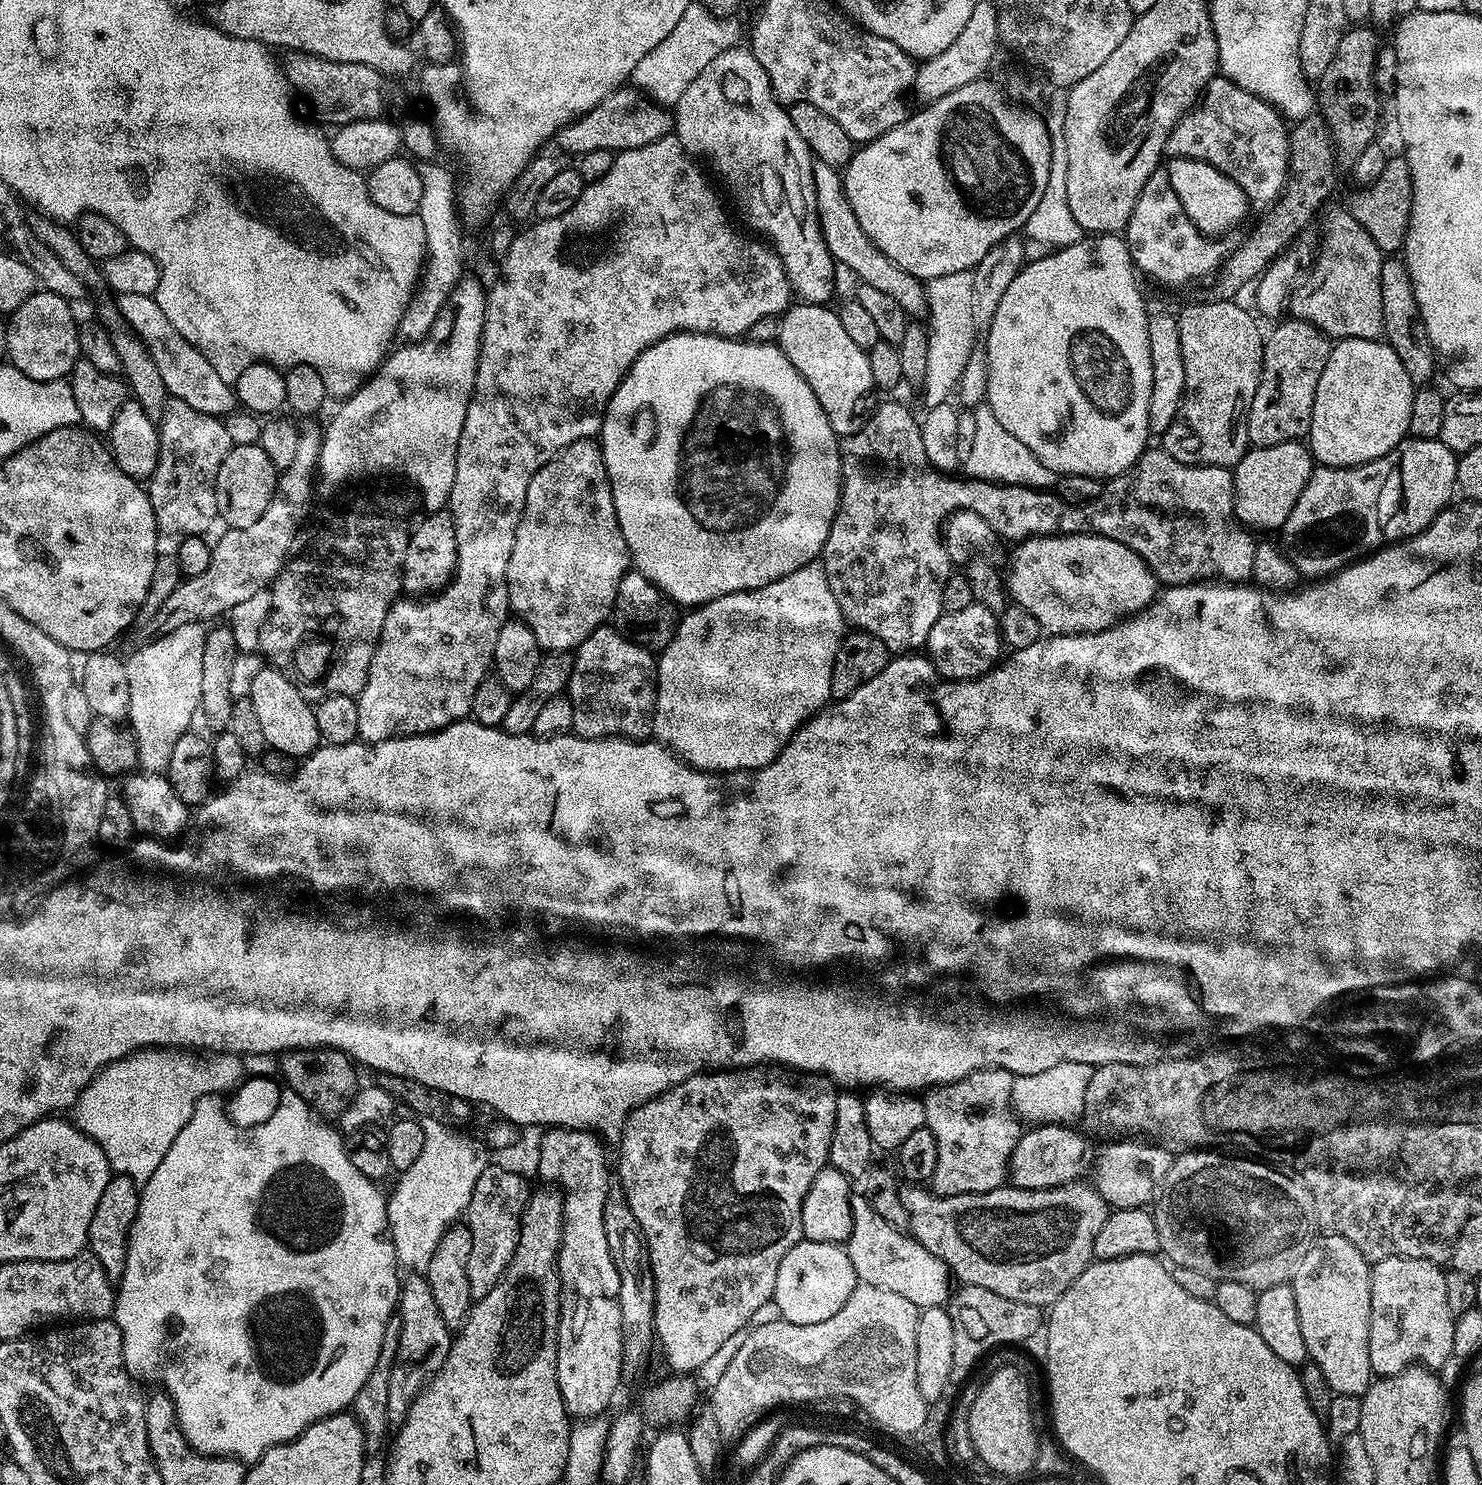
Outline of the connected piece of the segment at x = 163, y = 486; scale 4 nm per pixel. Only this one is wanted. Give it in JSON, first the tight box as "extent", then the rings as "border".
{"extent":[139,399,233,622],"border":[[[168,399],[158,427],[158,466],[146,484],[156,515],[156,565],[154,578],[150,578],[150,590],[140,603],[139,619],[144,622],[162,610],[162,602],[166,602],[180,585],[182,577],[176,561],[178,546],[191,536],[204,536],[207,528],[217,523],[216,479],[226,454],[233,446],[221,417],[202,414],[202,410],[194,410],[194,406],[181,400]]]}

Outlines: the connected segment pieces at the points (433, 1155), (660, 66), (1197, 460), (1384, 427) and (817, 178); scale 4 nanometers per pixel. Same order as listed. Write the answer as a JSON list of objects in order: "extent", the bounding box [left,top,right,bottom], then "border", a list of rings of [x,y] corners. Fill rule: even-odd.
[{"extent":[387,1118,490,1270],"border":[[[419,1118],[422,1135],[426,1143],[422,1154],[414,1161],[410,1170],[399,1173],[396,1189],[387,1197],[388,1227],[387,1235],[392,1241],[397,1261],[408,1270],[427,1269],[430,1258],[438,1246],[444,1232],[461,1219],[462,1213],[474,1194],[474,1182],[482,1170],[490,1167],[490,1160],[484,1153],[485,1145],[463,1136],[463,1131],[442,1126],[430,1118]]]},{"extent":[630,2,740,106],"border":[[[693,2],[686,8],[674,30],[670,32],[642,58],[632,71],[630,80],[642,93],[651,97],[657,104],[674,106],[694,80],[726,49],[737,45],[740,26],[735,17],[718,17],[700,2]]]},{"extent":[1162,298,1265,469],"border":[[[1207,298],[1201,304],[1188,304],[1178,312],[1178,342],[1182,344],[1182,366],[1186,368],[1184,397],[1174,422],[1162,434],[1162,447],[1183,464],[1213,464],[1231,469],[1248,451],[1248,407],[1260,381],[1264,361],[1265,333],[1256,325],[1257,317],[1235,299]]]},{"extent":[1306,338,1414,468],"border":[[[1350,338],[1349,340],[1337,340],[1332,345],[1332,353],[1326,362],[1326,370],[1322,370],[1322,378],[1318,378],[1318,390],[1314,394],[1314,414],[1310,422],[1310,430],[1306,437],[1306,443],[1312,453],[1312,459],[1317,465],[1325,468],[1353,468],[1359,464],[1365,464],[1371,460],[1382,458],[1394,446],[1398,446],[1401,440],[1409,435],[1410,426],[1410,402],[1414,386],[1410,382],[1410,374],[1406,374],[1406,366],[1402,366],[1398,354],[1383,339],[1363,340],[1362,338]]]},{"extent":[812,162,928,318],"border":[[[816,162],[812,166],[812,178],[814,180],[814,194],[816,195],[816,213],[822,230],[822,238],[830,250],[833,260],[841,269],[849,268],[860,284],[875,286],[883,290],[909,317],[920,318],[928,310],[928,294],[925,285],[917,276],[906,274],[890,258],[886,258],[870,238],[862,226],[858,226],[858,218],[854,218],[854,212],[850,210],[850,202],[844,193],[844,181],[841,173],[835,168]]]}]

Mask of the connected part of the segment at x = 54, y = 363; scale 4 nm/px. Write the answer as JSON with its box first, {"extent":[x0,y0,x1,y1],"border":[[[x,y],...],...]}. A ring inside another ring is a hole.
{"extent":[6,290,81,380],"border":[[[37,290],[33,296],[26,298],[26,302],[22,302],[22,306],[18,306],[18,310],[14,310],[6,321],[8,333],[6,334],[6,360],[18,370],[22,370],[22,374],[26,374],[26,378],[34,378],[35,380],[63,380],[72,371],[72,367],[77,360],[81,359],[80,343],[78,342],[78,320],[72,317],[73,305],[69,301],[63,300],[58,294]]]}

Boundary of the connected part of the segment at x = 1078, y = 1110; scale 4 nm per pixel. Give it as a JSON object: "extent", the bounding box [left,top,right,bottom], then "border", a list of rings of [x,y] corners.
{"extent":[1012,1062,1093,1125],"border":[[[1062,1062],[1042,1070],[1042,1074],[1026,1074],[1012,1081],[1012,1108],[1025,1125],[1075,1125],[1084,1115],[1086,1086],[1090,1086],[1093,1065],[1086,1062]]]}

